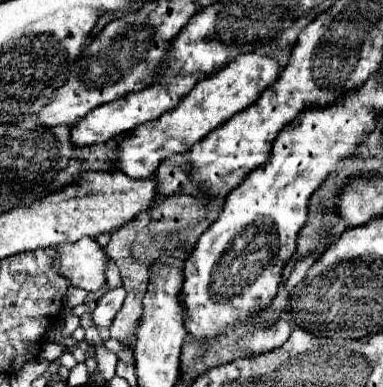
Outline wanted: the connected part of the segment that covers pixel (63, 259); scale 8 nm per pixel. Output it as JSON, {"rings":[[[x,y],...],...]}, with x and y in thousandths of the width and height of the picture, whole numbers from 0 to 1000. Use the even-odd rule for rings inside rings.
{"rings":[[[238,612],[144,638],[138,690],[185,742],[211,742],[232,757],[253,752],[274,731],[274,680],[279,664],[264,633]]]}

